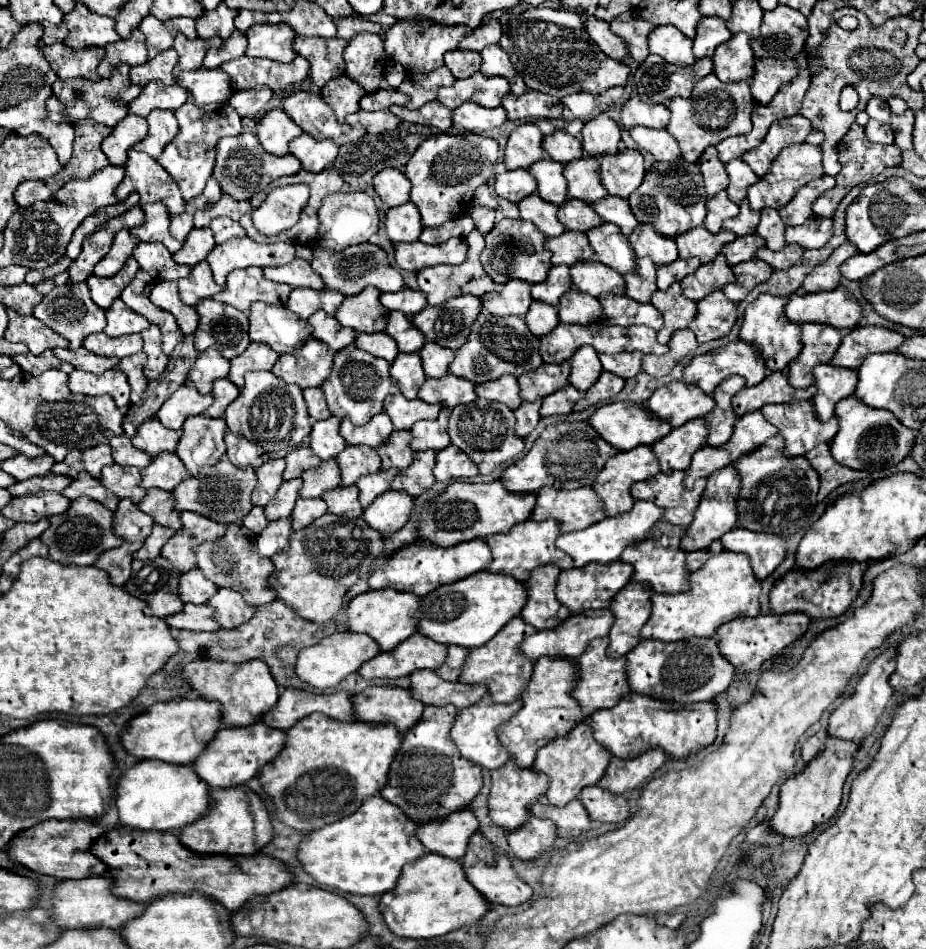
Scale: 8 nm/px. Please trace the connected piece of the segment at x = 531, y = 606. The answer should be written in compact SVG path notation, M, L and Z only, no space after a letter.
M540 565L540 569L534 569L528 577L528 599L520 617L538 631L554 629L570 615L554 593L558 575L560 569L556 565Z

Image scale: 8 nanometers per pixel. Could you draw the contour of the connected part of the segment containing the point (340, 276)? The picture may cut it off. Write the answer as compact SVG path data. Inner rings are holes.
M360 243L360 245L348 247L340 253L328 251L324 247L314 247L312 269L322 277L322 281L326 283L328 289L336 289L346 297L356 295L370 285L380 289L380 291L398 291L398 289L404 287L400 273L388 263L384 249L380 249L378 245L372 245L372 243Z

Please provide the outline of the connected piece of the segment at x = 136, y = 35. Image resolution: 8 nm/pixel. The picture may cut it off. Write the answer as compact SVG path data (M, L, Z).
M134 29L128 39L120 39L116 43L106 45L106 57L98 65L98 75L100 77L110 77L110 71L118 63L128 63L128 65L142 65L146 63L146 39L140 33L140 29Z

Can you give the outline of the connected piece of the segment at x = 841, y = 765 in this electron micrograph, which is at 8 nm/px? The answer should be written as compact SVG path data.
M822 733L820 741L824 747L818 753L818 757L814 757L804 767L804 771L786 779L780 789L780 807L770 821L772 829L778 835L802 837L810 833L810 829L828 821L836 813L842 801L842 787L852 769L852 761L854 761L854 753L858 751L858 745L852 741L840 741L840 739L828 737L828 733Z

